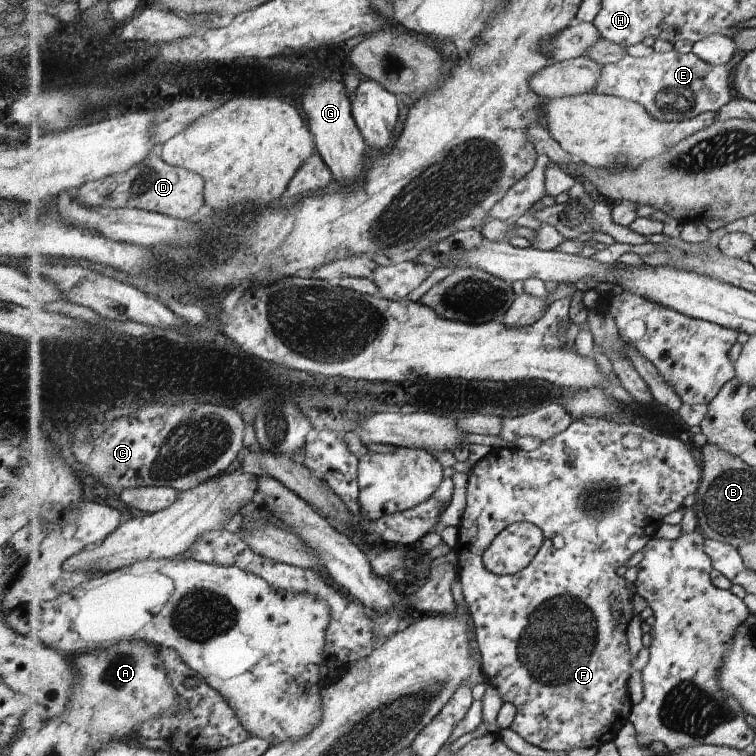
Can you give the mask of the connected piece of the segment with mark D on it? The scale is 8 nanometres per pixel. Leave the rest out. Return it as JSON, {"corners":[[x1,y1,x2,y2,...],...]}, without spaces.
{"corners":[[151,154,127,172,113,174,99,181,85,183,74,192,83,206,91,208,145,209,179,220,195,216,205,202,205,178,185,167,167,164,159,154]]}

